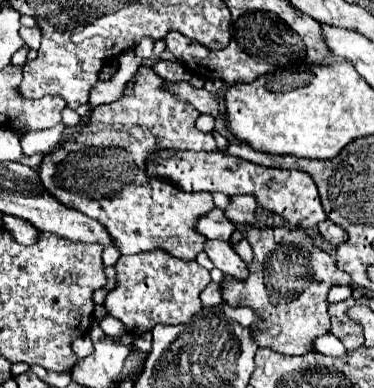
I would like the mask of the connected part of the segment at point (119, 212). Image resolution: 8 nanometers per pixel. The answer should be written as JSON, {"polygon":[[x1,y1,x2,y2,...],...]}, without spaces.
{"polygon":[[147,64,139,66,139,72,133,76,133,80,131,80,131,82,127,84,127,88,125,88,125,96,123,96,121,100,113,102,113,104,103,104,103,106,93,108,91,118,89,118,89,122,81,128,81,132,75,132,59,150,55,150,55,152,51,152,51,154,47,154,47,156,43,158,43,164,41,164,41,168,39,168,39,176,41,176,43,184,45,184,45,190,51,192,63,206,75,208,75,210,83,212,85,216,89,216,89,218,101,222,101,224,105,226,105,230,107,230,113,238,117,238,117,248,121,250,121,254,137,254,137,252,147,252,147,250,161,248,161,250,165,250,167,254,171,254,171,256,175,256,175,258,195,260,195,256,203,250,203,244,205,244,205,238,195,232,195,224,197,224,197,220,199,220,201,214,209,212,209,210,215,206,211,194,209,194,209,192,189,192,189,194,187,194,187,192,177,190,173,184,169,184,169,182,165,182,165,180,159,180,159,178,149,178,149,180,147,180,145,162,147,162,147,158,151,158,153,150,163,150,163,148,173,148,173,150,215,150,217,144,215,144,215,138,213,138,211,134,199,132,199,130,195,128,195,120,197,120,200,113,195,110,189,102,183,102,181,98,175,98,171,92,163,90,163,84,165,84,165,80,163,80,151,66,147,66]]}

